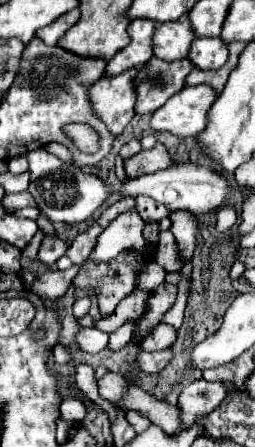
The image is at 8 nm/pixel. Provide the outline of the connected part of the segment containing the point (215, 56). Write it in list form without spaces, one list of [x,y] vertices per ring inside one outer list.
[[[198,37],[190,51],[190,61],[198,69],[220,69],[226,63],[228,45],[222,37]]]

